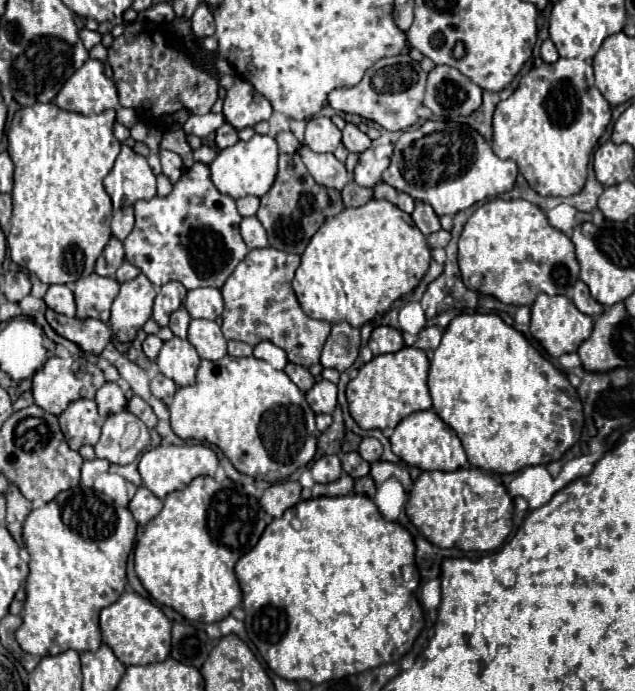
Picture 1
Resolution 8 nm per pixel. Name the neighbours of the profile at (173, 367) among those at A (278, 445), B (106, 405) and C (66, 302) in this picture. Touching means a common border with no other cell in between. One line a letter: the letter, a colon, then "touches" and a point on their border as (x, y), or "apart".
A: touches (194, 379)
B: apart
C: apart

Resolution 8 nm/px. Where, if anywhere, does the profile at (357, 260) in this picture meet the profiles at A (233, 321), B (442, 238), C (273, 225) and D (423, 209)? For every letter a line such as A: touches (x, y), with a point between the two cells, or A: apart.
A: touches (298, 299)
B: touches (427, 243)
C: touches (318, 229)
D: touches (417, 226)

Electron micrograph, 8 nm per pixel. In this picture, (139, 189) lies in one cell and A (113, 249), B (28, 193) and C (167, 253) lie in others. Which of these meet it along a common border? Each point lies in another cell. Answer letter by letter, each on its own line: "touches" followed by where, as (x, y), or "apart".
A: apart
B: touches (106, 175)
C: touches (144, 199)

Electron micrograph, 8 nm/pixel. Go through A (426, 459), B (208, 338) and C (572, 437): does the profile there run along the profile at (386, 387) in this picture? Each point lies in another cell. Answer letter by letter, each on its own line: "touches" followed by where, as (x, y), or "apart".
A: touches (410, 414)
B: apart
C: touches (427, 381)

